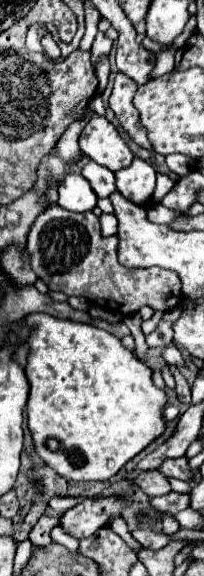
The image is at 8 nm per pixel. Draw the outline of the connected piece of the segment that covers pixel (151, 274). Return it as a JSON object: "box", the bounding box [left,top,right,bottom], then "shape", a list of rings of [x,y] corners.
{"box":[26,206,180,316],"shape":[[[60,206],[42,212],[26,242],[28,254],[32,254],[32,270],[46,282],[52,292],[64,292],[66,296],[84,296],[94,306],[118,312],[122,316],[136,314],[142,306],[168,312],[180,304],[180,278],[176,272],[164,268],[130,270],[116,260],[116,236],[102,238],[100,222],[92,212],[74,214]]]}

